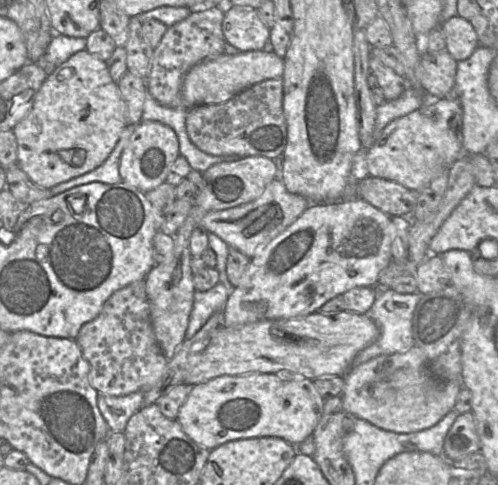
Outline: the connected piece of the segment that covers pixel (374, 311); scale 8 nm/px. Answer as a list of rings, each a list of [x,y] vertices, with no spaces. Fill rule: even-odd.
[[[385,289],[377,291],[375,301],[368,311],[368,316],[374,321],[376,326],[379,329],[379,337],[376,341],[362,349],[354,358],[352,367],[356,367],[370,359],[373,359],[379,355],[389,355],[394,353],[402,353],[414,346],[414,339],[412,334],[412,319],[414,310],[417,306],[417,303],[420,300],[421,295],[426,294],[420,294],[420,293],[409,293],[409,294],[402,294],[395,292],[392,289]]]

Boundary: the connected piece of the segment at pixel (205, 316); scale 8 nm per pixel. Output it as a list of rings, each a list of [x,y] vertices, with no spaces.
[[[222,282],[208,291],[195,291],[194,304],[185,334],[187,340],[194,337],[214,313],[224,310],[230,294],[230,286]]]

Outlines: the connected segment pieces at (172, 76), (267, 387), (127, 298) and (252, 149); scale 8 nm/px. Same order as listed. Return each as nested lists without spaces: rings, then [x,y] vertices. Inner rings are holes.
[[[216,6],[192,12],[186,19],[167,27],[159,45],[154,49],[147,76],[148,93],[160,104],[171,108],[185,108],[182,86],[189,70],[206,60],[211,60],[227,51],[227,42],[222,31],[224,8]]]
[[[287,371],[280,372],[223,375],[196,384],[190,388],[186,401],[180,407],[177,421],[191,440],[207,450],[230,441],[255,437],[278,437],[297,446],[313,434],[322,416],[325,399],[316,390],[313,380]]]
[[[145,279],[115,291],[96,318],[80,329],[75,341],[89,363],[91,386],[108,396],[123,396],[152,388],[164,374],[168,360],[157,343],[150,316]]]
[[[283,79],[257,83],[227,102],[200,104],[187,110],[186,130],[201,151],[213,156],[281,156],[287,144],[287,123],[283,108]]]

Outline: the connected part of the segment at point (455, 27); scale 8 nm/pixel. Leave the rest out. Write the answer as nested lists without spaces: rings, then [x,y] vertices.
[[[460,16],[451,17],[439,28],[445,38],[446,51],[457,62],[469,58],[480,45],[472,24]]]

